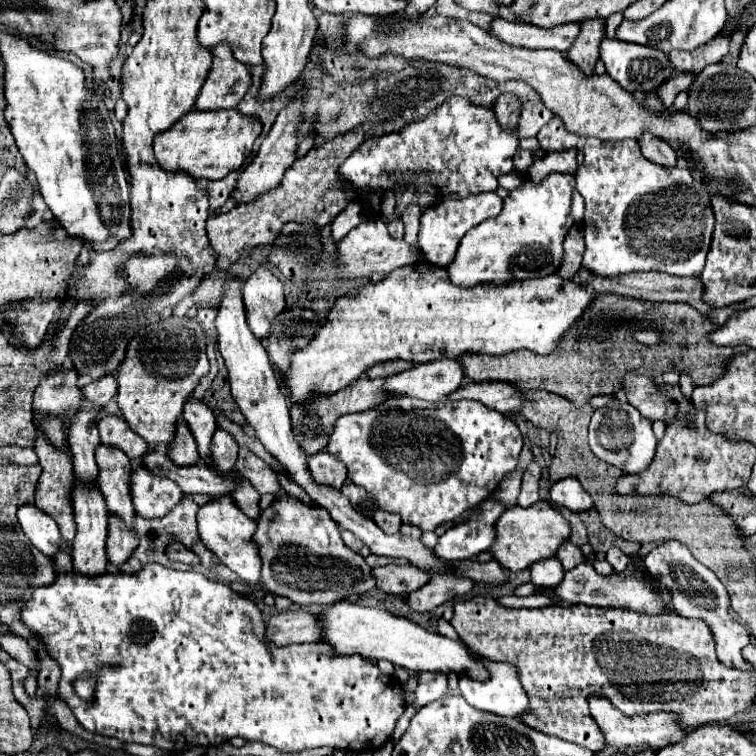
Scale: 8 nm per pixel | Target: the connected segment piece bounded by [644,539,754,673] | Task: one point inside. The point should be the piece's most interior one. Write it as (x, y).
(697, 592)

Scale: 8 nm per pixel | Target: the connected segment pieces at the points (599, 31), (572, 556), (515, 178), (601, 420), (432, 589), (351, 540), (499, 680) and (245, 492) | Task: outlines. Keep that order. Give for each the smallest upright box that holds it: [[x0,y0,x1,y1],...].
[[566,19,606,75],[556,541,584,571],[498,171,522,191],[588,397,658,473],[406,575,474,613],[342,531,368,555],[460,657,526,717],[232,481,262,521]]

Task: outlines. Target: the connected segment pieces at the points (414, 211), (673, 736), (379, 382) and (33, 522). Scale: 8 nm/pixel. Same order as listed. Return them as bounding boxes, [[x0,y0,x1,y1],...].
[[402,205,422,245],[590,697,690,751],[290,379,392,455],[18,503,62,557]]

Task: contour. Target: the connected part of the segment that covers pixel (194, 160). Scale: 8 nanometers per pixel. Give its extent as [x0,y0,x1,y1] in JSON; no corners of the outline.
[154,109,262,179]

